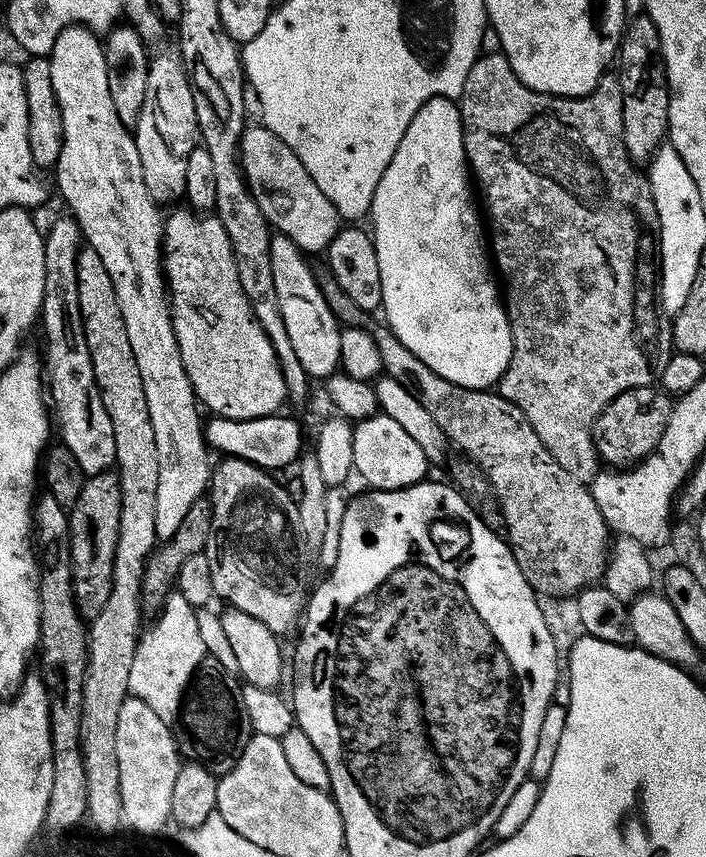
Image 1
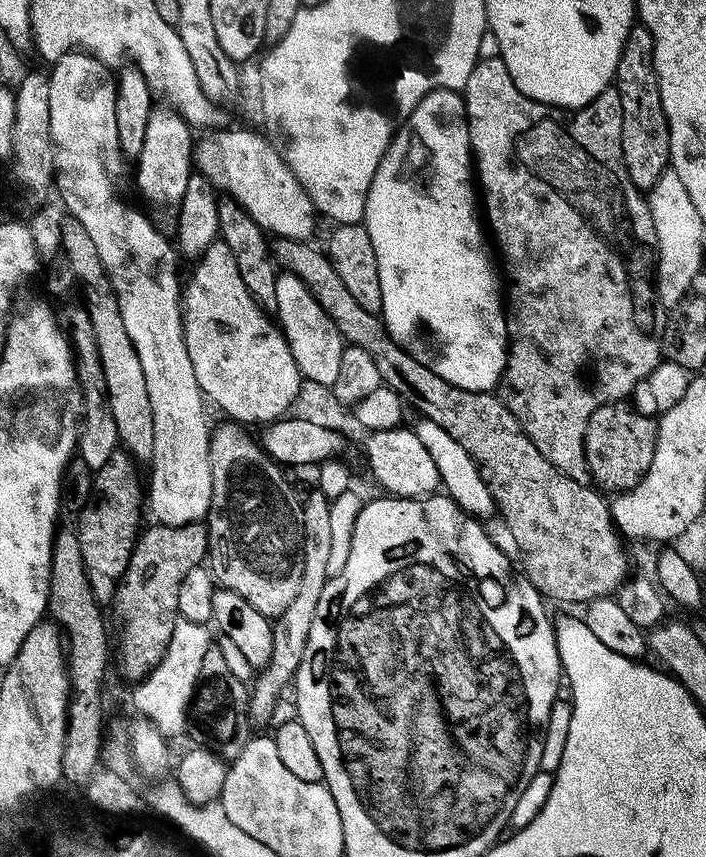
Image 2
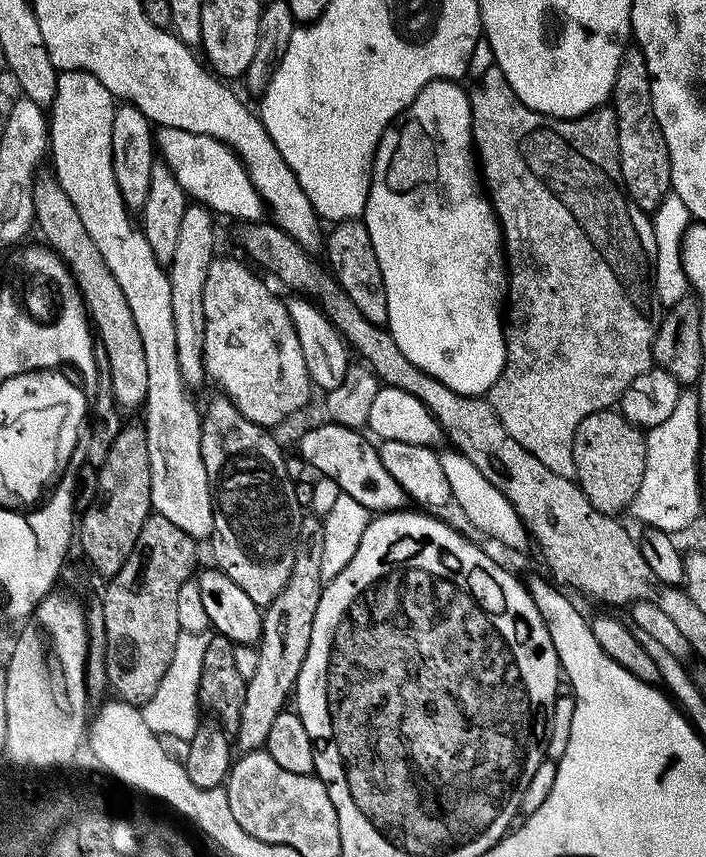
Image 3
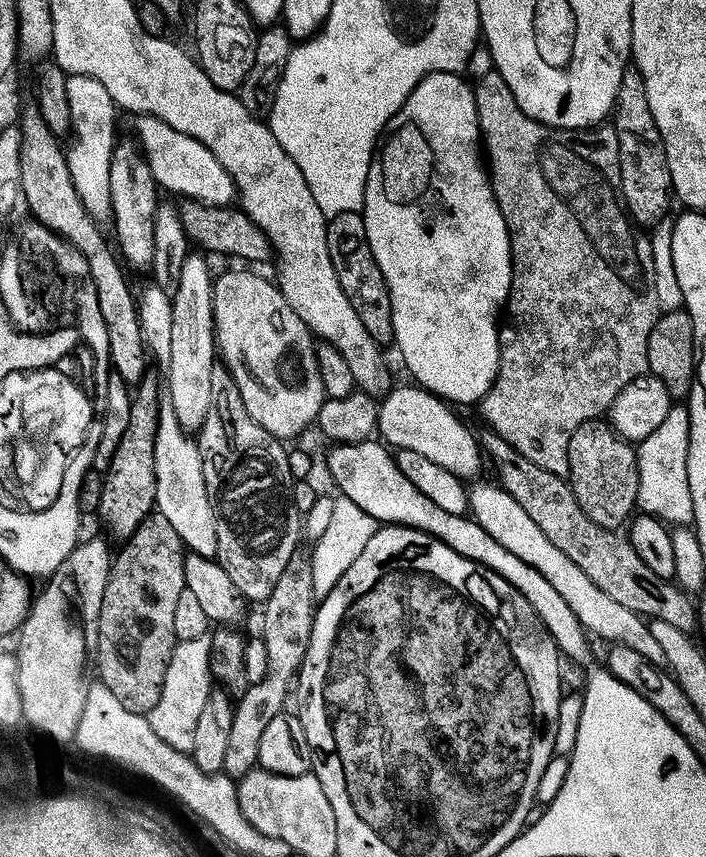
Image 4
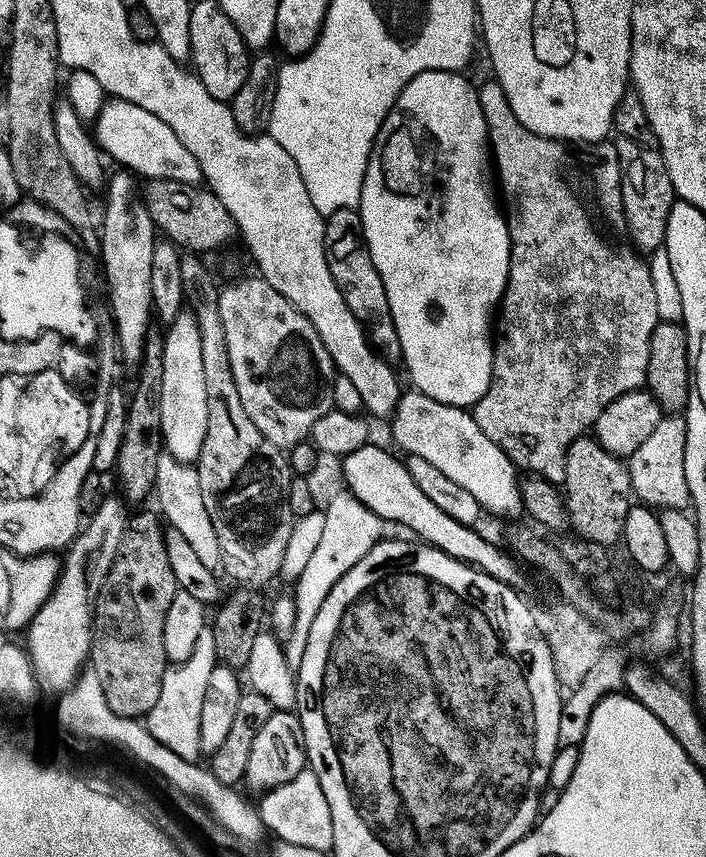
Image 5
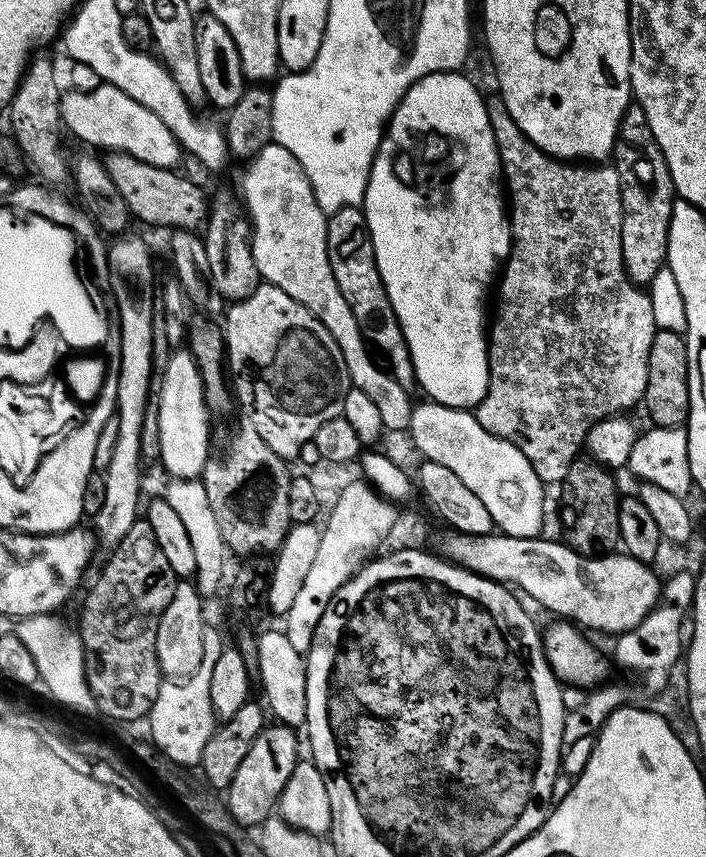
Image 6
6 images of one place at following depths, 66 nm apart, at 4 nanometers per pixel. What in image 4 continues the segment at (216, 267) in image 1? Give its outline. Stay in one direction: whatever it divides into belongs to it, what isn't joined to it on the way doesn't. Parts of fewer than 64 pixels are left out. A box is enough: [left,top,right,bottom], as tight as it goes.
[212,272,326,438]

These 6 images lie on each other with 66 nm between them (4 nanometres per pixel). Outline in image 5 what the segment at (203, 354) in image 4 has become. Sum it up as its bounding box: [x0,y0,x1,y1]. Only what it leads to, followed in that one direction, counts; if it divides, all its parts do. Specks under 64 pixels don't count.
[160,310,206,464]

